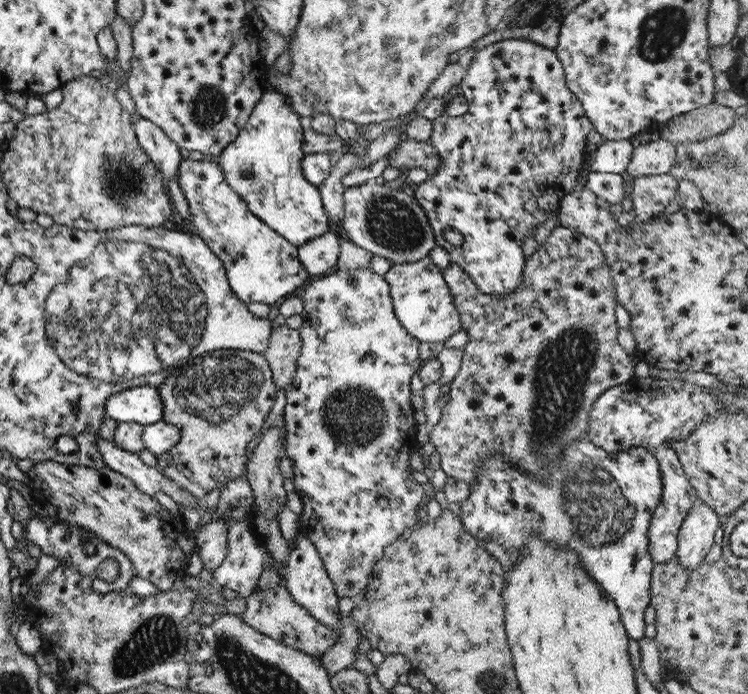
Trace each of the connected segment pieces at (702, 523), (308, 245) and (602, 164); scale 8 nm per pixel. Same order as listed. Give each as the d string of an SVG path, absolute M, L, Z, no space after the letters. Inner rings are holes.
M696 497L679 527L676 556L679 565L689 571L699 567L713 544L713 533L719 518L701 499Z
M330 231L296 247L299 262L309 278L327 275L335 269L339 239L337 233Z
M631 140L603 141L586 160L588 170L619 174L629 164L634 146Z

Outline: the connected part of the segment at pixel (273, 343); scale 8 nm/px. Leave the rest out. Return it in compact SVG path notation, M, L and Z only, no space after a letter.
M279 320L279 328L270 330L267 348L261 354L267 361L276 388L284 388L293 378L296 360L300 354L300 336L297 330Z

